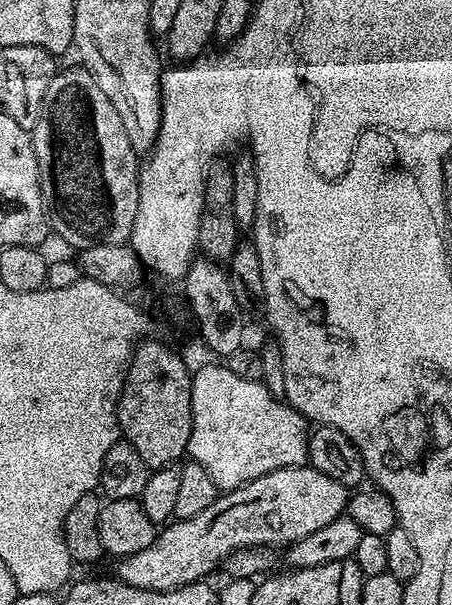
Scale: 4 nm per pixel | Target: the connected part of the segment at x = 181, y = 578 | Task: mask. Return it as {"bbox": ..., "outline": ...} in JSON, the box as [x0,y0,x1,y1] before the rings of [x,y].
{"bbox":[116,465,347,589],"outline":[[[296,465],[290,469],[271,471],[259,479],[249,481],[237,489],[222,492],[207,511],[195,515],[191,519],[174,520],[166,524],[158,532],[151,547],[143,547],[130,557],[122,557],[116,562],[116,580],[140,589],[178,589],[184,585],[192,585],[194,581],[208,578],[213,568],[220,566],[232,553],[250,547],[288,547],[293,542],[311,535],[311,531],[319,531],[319,527],[327,527],[331,519],[342,516],[347,509],[347,486],[331,479],[331,475],[323,475],[323,471],[314,469],[312,465]]]}

